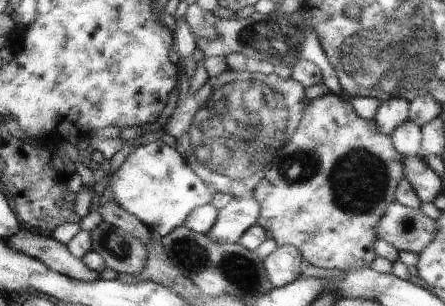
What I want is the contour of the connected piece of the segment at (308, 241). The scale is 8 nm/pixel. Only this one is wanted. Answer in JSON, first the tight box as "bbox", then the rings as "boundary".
{"bbox":[256,93,404,270],"boundary":[[[328,93],[313,99],[305,111],[303,121],[300,122],[292,139],[283,147],[276,163],[272,166],[270,173],[256,186],[256,201],[262,207],[262,213],[259,215],[258,223],[267,231],[270,238],[278,246],[293,245],[300,250],[304,259],[304,264],[314,265],[314,267],[324,267],[326,269],[336,268],[345,270],[348,268],[370,268],[370,264],[377,258],[374,243],[378,239],[375,227],[379,225],[382,214],[388,209],[388,206],[395,201],[395,191],[398,189],[400,181],[404,178],[403,174],[403,155],[396,151],[391,137],[380,131],[380,127],[375,119],[364,119],[358,117],[351,104],[351,98],[338,94]]]}

